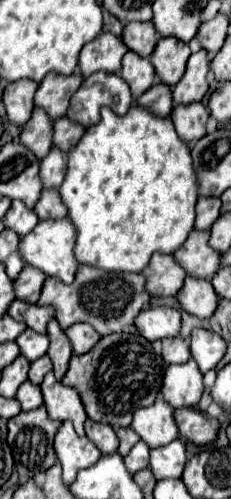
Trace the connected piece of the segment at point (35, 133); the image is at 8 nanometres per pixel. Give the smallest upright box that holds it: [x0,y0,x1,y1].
[20,107,54,159]

